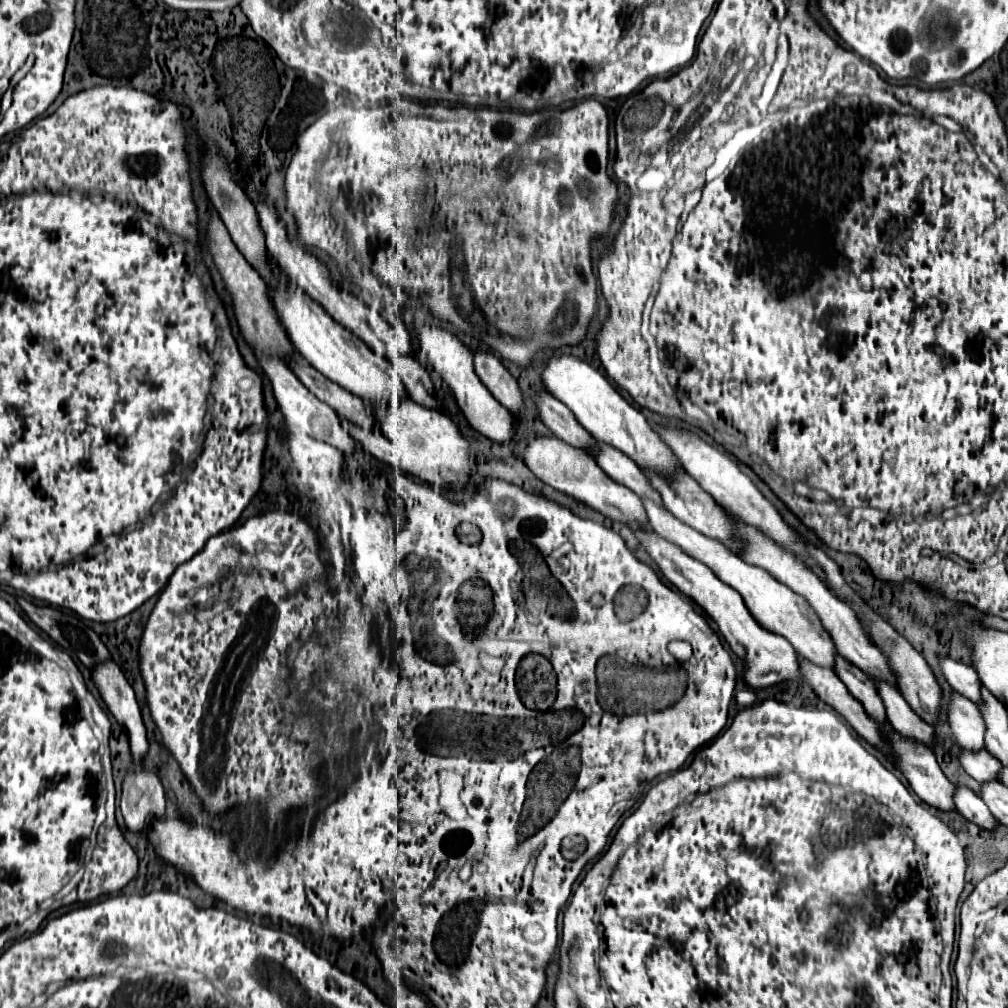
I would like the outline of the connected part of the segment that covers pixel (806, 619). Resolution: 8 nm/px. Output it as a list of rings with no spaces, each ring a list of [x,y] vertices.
[[[642,499],[646,513],[648,513],[648,521],[650,527],[660,533],[664,539],[668,539],[670,543],[676,543],[676,547],[680,547],[686,555],[692,555],[692,559],[706,563],[706,567],[712,569],[712,573],[716,573],[716,577],[720,581],[724,581],[726,585],[730,585],[732,589],[736,589],[748,611],[752,611],[752,617],[766,629],[772,631],[776,635],[786,637],[792,647],[796,649],[796,653],[804,659],[808,659],[814,665],[820,667],[828,667],[834,671],[834,661],[836,661],[836,647],[832,643],[832,637],[828,635],[828,631],[824,629],[824,625],[820,623],[820,617],[816,615],[816,611],[812,611],[810,603],[796,595],[792,589],[784,587],[784,583],[776,581],[768,571],[760,569],[760,567],[752,567],[748,563],[744,563],[744,559],[732,555],[720,541],[710,539],[702,533],[698,533],[696,529],[684,525],[680,519],[676,519],[668,509],[656,507],[650,499]]]

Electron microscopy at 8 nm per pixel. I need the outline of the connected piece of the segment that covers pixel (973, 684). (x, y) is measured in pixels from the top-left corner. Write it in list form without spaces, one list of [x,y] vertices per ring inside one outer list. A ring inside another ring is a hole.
[[[948,657],[940,659],[942,663],[942,671],[948,679],[948,683],[952,685],[954,691],[960,691],[960,695],[964,695],[966,699],[972,699],[972,703],[980,705],[982,703],[982,695],[980,695],[980,677],[976,675],[976,671],[972,671],[972,667],[952,661]]]

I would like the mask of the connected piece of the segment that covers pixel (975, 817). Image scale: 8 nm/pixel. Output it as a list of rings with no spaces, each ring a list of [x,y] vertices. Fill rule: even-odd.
[[[966,787],[956,789],[954,801],[956,801],[956,807],[958,807],[960,815],[964,815],[970,823],[978,825],[980,829],[994,831],[994,829],[1000,825],[1000,823],[994,819],[994,815],[990,813],[990,809],[982,803],[982,799],[980,799],[976,793],[972,793],[970,789],[966,789]]]

